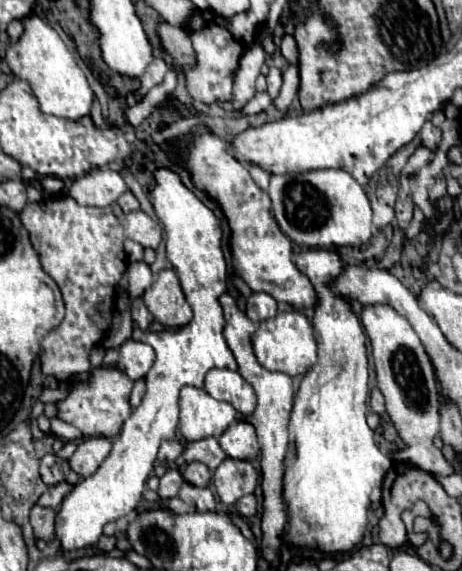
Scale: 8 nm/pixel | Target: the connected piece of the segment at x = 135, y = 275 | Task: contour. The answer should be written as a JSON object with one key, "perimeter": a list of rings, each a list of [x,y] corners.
{"perimeter":[[[132,262],[128,264],[128,270],[124,276],[128,278],[128,294],[130,298],[138,298],[146,292],[146,288],[152,284],[152,270],[146,262]]]}

